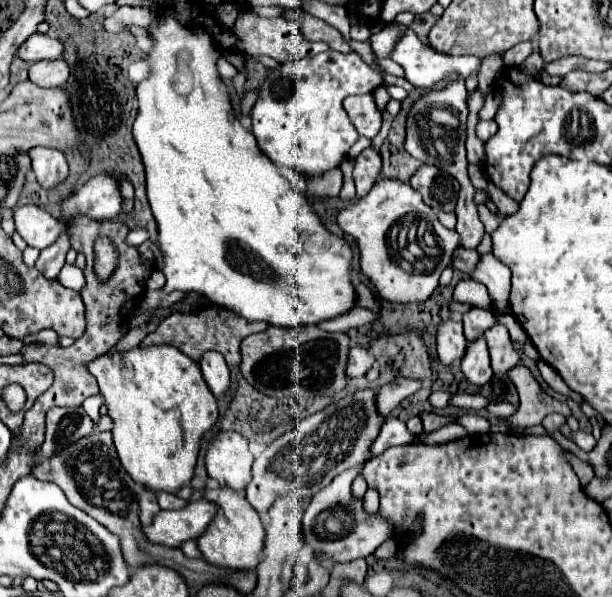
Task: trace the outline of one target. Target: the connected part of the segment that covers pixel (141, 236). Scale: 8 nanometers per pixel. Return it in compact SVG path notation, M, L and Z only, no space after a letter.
M135 227L130 230L126 237L126 244L129 246L138 247L140 244L149 239L149 234L145 228Z

